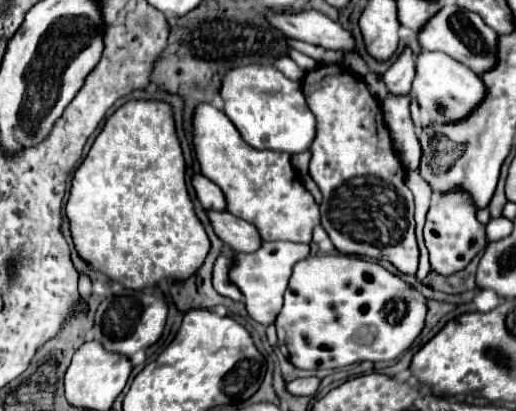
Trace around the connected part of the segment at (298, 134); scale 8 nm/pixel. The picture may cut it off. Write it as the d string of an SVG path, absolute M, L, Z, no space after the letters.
M239 67L235 71L229 71L223 77L221 85L221 99L225 101L225 115L233 121L241 137L255 149L271 149L271 151L285 151L289 155L303 153L311 147L311 141L315 139L317 133L317 121L307 107L305 95L301 91L299 81L287 79L283 73L279 73L275 67Z

